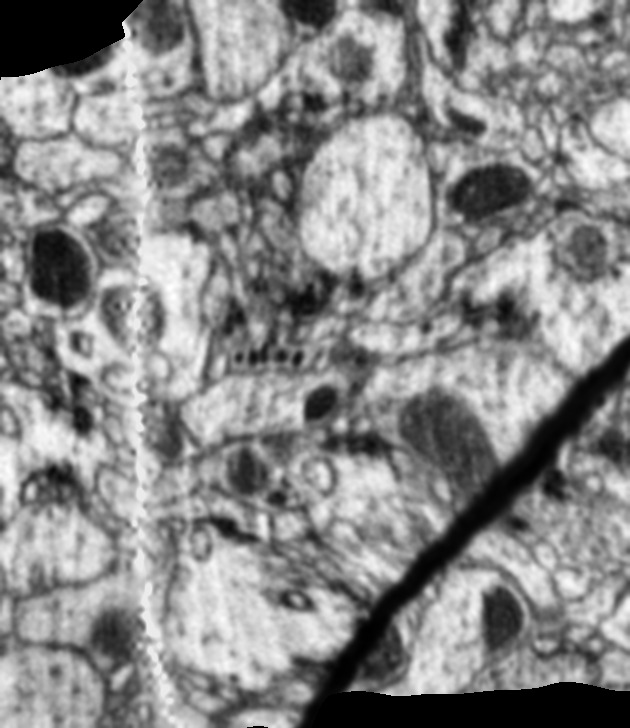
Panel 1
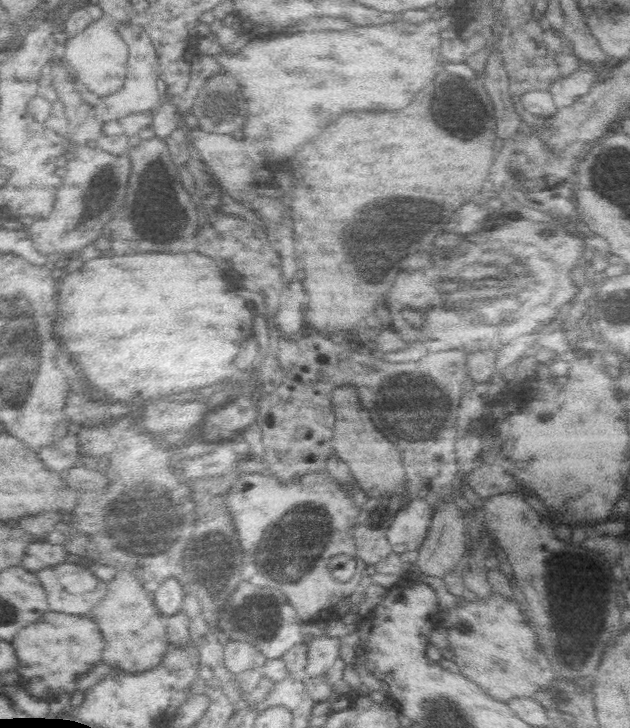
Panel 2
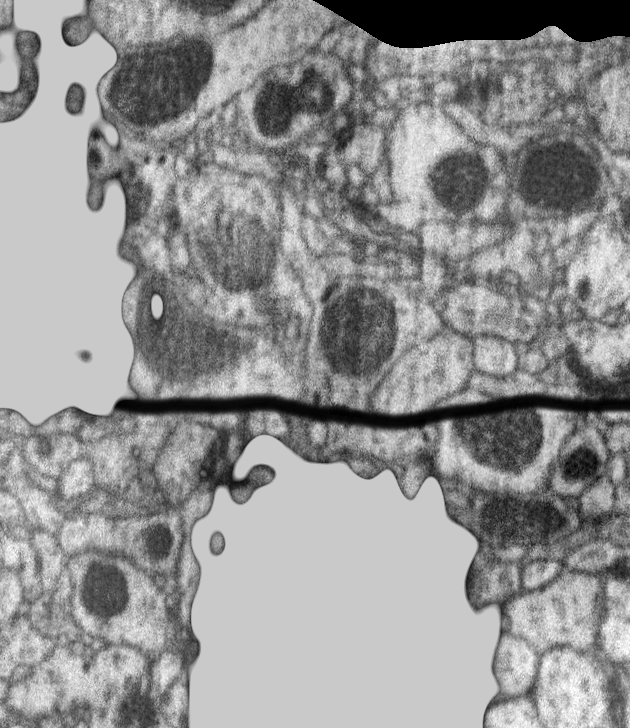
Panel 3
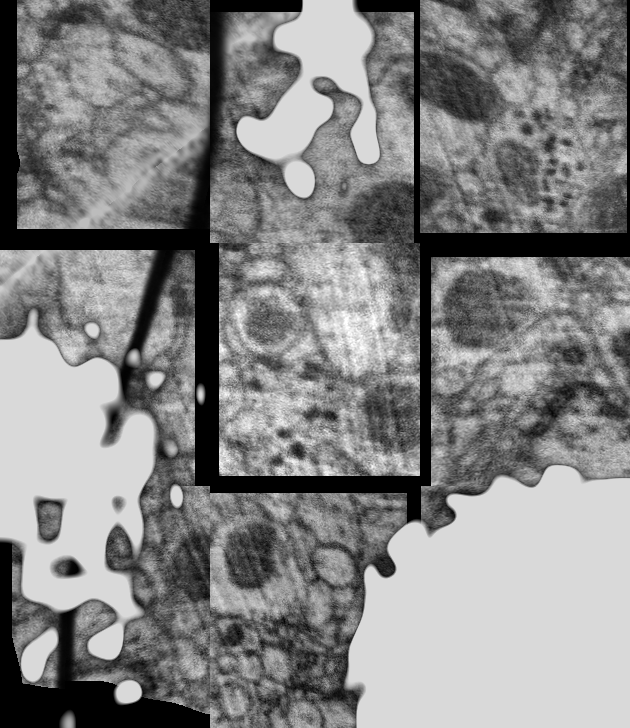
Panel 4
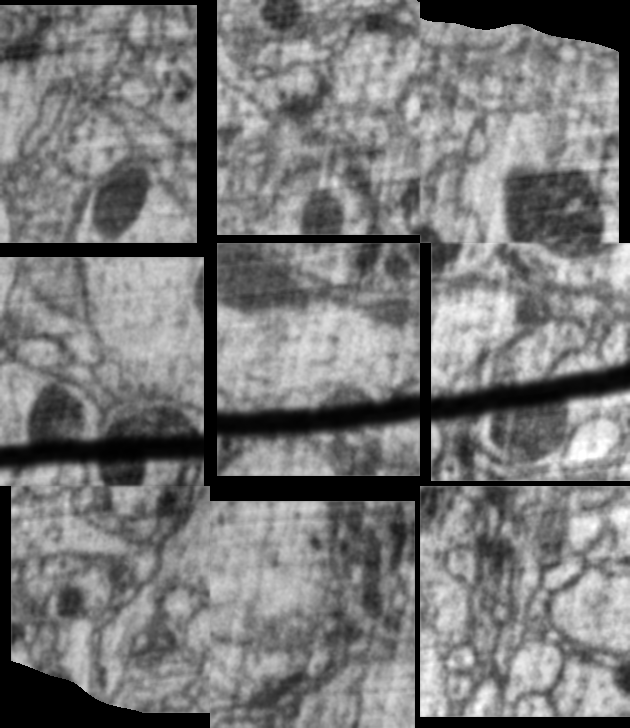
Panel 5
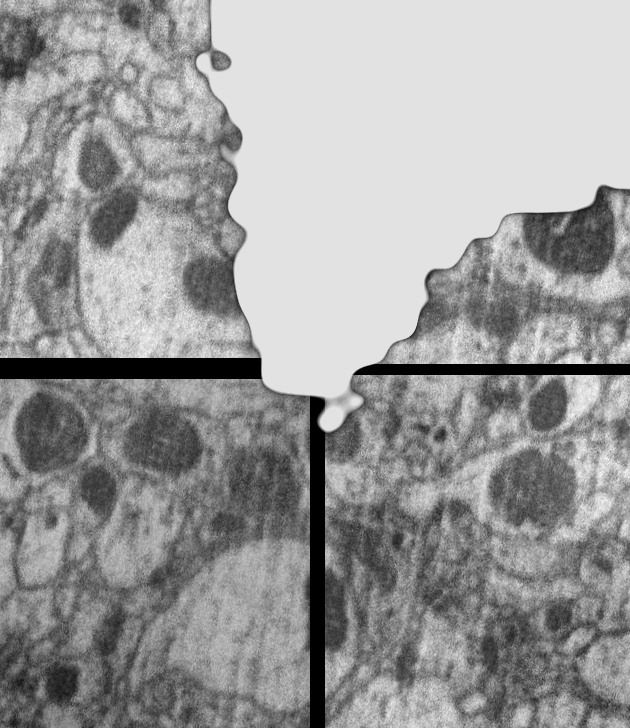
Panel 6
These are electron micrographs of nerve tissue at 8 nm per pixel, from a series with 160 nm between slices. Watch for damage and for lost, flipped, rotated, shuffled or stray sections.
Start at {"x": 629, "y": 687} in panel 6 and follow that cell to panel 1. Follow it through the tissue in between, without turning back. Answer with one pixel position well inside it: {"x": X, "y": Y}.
{"x": 50, "y": 164}

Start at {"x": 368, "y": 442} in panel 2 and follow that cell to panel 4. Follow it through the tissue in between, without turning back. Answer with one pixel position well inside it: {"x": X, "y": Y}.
{"x": 326, "y": 511}

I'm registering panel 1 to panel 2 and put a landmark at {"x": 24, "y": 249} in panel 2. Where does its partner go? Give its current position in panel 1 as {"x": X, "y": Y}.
{"x": 436, "y": 69}

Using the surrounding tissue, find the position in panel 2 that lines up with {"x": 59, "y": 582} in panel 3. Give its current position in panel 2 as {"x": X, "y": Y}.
{"x": 119, "y": 133}

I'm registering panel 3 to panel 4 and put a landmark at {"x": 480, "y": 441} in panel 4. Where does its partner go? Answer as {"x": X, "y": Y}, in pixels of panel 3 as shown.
{"x": 362, "y": 257}

